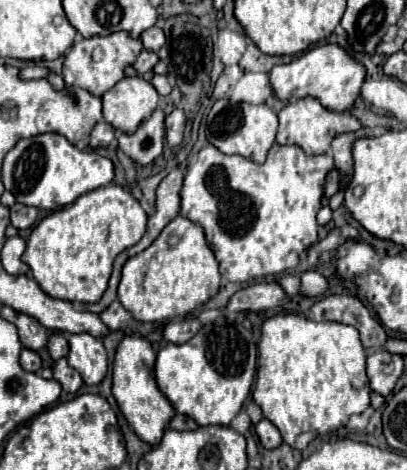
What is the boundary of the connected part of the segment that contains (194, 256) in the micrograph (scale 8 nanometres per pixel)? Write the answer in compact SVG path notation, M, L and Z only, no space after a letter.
M178 215L162 229L148 249L126 261L118 285L118 301L134 319L142 323L162 323L190 315L196 307L212 299L218 287L218 261L204 239L202 227Z

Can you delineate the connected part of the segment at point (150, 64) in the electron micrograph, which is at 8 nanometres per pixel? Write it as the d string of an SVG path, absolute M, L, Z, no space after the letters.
M142 51L132 67L134 67L140 75L144 75L146 71L152 71L156 63L158 63L158 55L156 55L154 51Z

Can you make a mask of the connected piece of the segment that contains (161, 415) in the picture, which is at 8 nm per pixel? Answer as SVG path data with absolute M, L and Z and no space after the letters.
M124 337L116 349L114 367L112 367L112 393L118 401L120 411L134 429L134 433L148 445L158 445L170 419L174 417L174 407L166 395L158 389L154 379L154 361L156 353L144 337Z

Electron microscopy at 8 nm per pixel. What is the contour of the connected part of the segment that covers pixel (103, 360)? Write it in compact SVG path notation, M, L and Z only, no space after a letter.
M80 333L80 335L68 335L70 343L70 355L68 363L74 367L86 385L98 385L108 371L108 357L106 349L100 339Z

